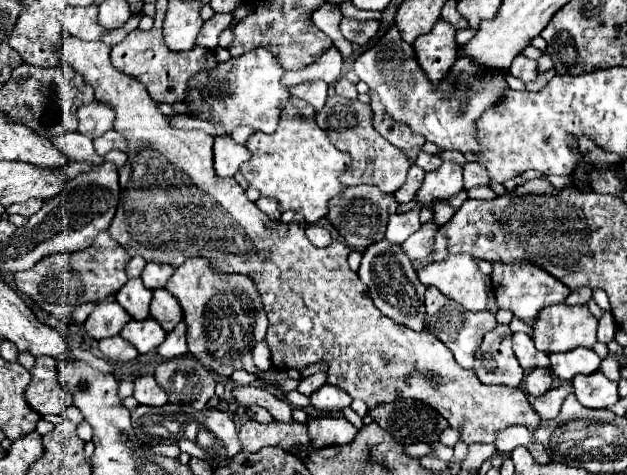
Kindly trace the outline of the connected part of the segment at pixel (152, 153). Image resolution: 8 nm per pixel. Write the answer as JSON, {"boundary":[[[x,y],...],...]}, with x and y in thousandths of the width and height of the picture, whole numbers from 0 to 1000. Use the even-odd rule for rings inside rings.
{"boundary":[[[108,72],[99,76],[96,84],[96,122],[102,122],[108,131],[108,139],[115,147],[121,147],[134,173],[140,181],[150,185],[153,194],[153,211],[163,215],[166,223],[175,223],[182,236],[185,236],[185,253],[182,253],[182,274],[191,278],[198,291],[201,291],[201,303],[204,303],[204,337],[201,345],[191,354],[191,429],[188,429],[188,442],[185,442],[185,455],[179,463],[179,472],[172,476],[172,488],[175,497],[195,518],[201,522],[201,531],[207,531],[207,539],[217,539],[223,531],[223,539],[233,547],[233,552],[258,552],[258,556],[271,556],[271,560],[287,560],[290,552],[297,552],[300,543],[329,543],[335,547],[338,564],[344,573],[373,573],[373,577],[386,577],[386,581],[399,581],[399,589],[405,589],[408,598],[408,611],[418,627],[418,640],[421,640],[421,653],[424,653],[424,665],[427,665],[427,703],[424,703],[424,724],[431,733],[431,745],[434,745],[434,766],[443,775],[443,779],[463,779],[463,775],[472,775],[472,779],[485,779],[488,771],[501,766],[501,762],[510,762],[517,758],[523,771],[526,771],[526,808],[552,821],[561,838],[574,838],[584,846],[584,855],[593,863],[596,855],[609,851],[609,846],[628,846],[628,842],[638,842],[638,838],[660,838],[660,842],[670,842],[670,846],[679,846],[683,855],[689,855],[692,863],[699,863],[699,872],[705,872],[718,897],[724,901],[734,901],[737,905],[737,931],[743,935],[753,935],[753,931],[788,931],[791,926],[791,909],[794,905],[804,905],[810,897],[820,897],[820,893],[833,893],[839,897],[842,905],[855,905],[858,901],[858,888],[861,888],[861,876],[848,863],[845,846],[839,842],[839,829],[829,821],[829,817],[813,817],[813,813],[775,813],[769,808],[759,787],[753,779],[743,779],[737,771],[730,771],[730,762],[724,758],[721,741],[699,716],[692,712],[686,699],[660,699],[648,686],[638,686],[632,682],[628,674],[616,669],[612,661],[606,661],[606,653],[596,644],[593,627],[590,627],[590,615],[584,611],[584,598],[574,594],[571,577],[561,573],[555,564],[555,535],[558,535],[558,518],[545,514],[542,505],[533,505],[523,522],[504,522],[494,514],[494,505],[488,501],[485,493],[485,480],[478,480],[475,472],[450,472],[450,467],[431,467],[424,459],[424,451],[418,451],[418,442],[399,425],[389,408],[389,396],[373,379],[373,375],[351,375],[341,366],[341,354],[338,354],[338,307],[341,307],[341,286],[335,282],[322,282],[322,274],[281,274],[268,261],[268,248],[252,232],[252,215],[246,215],[233,185],[217,168],[217,164],[207,164],[195,152],[188,152],[179,135],[175,135],[175,97],[169,97],[166,88],[137,88],[137,84],[124,84],[124,80],[115,80]]]}

